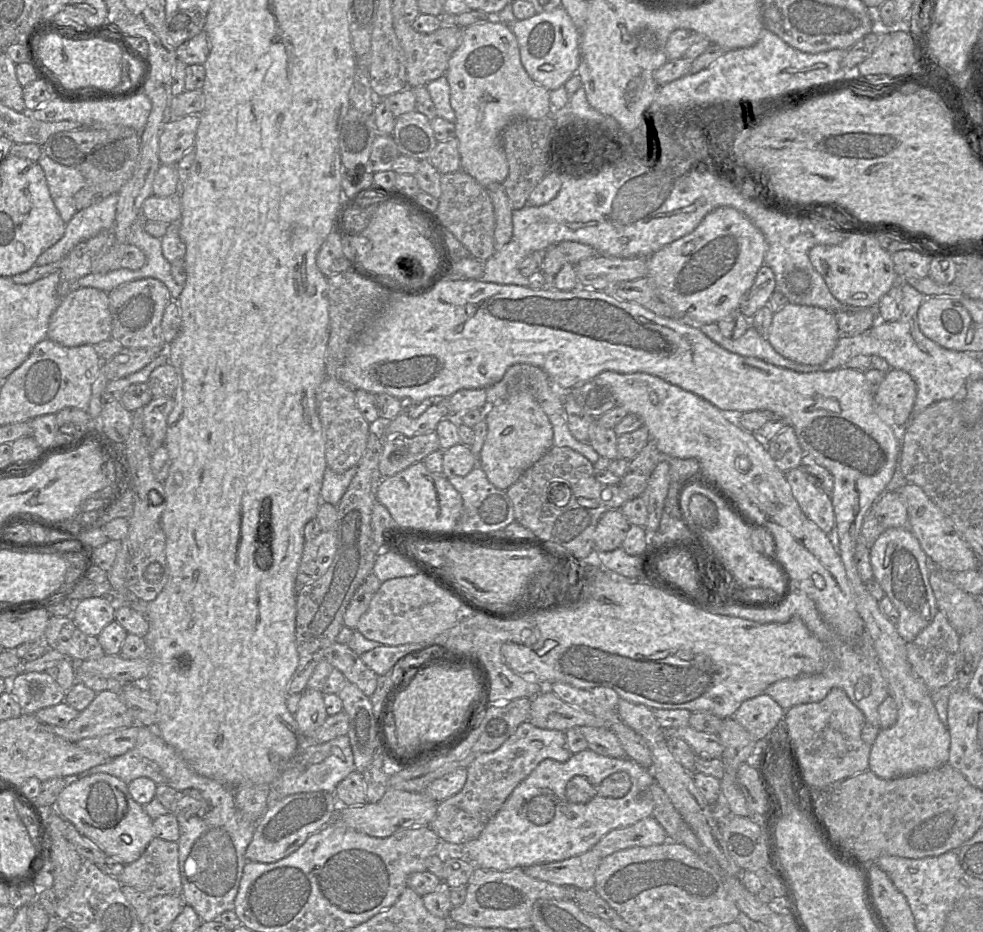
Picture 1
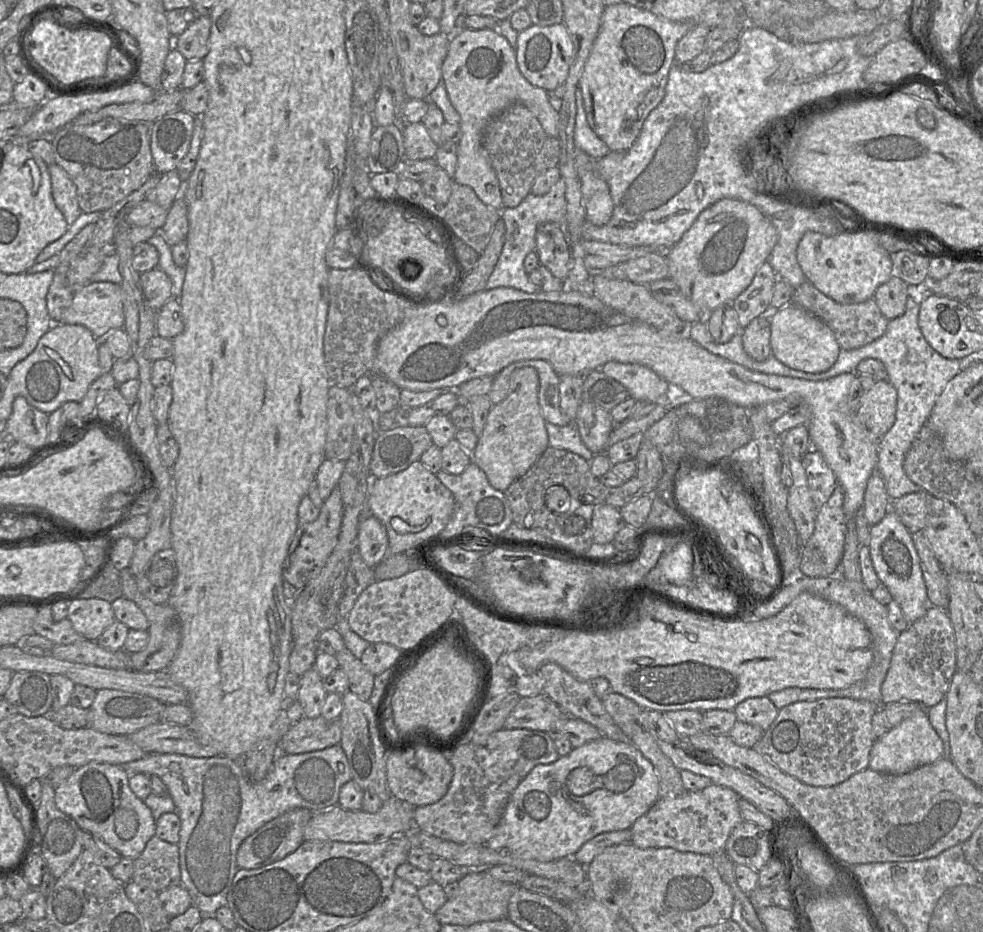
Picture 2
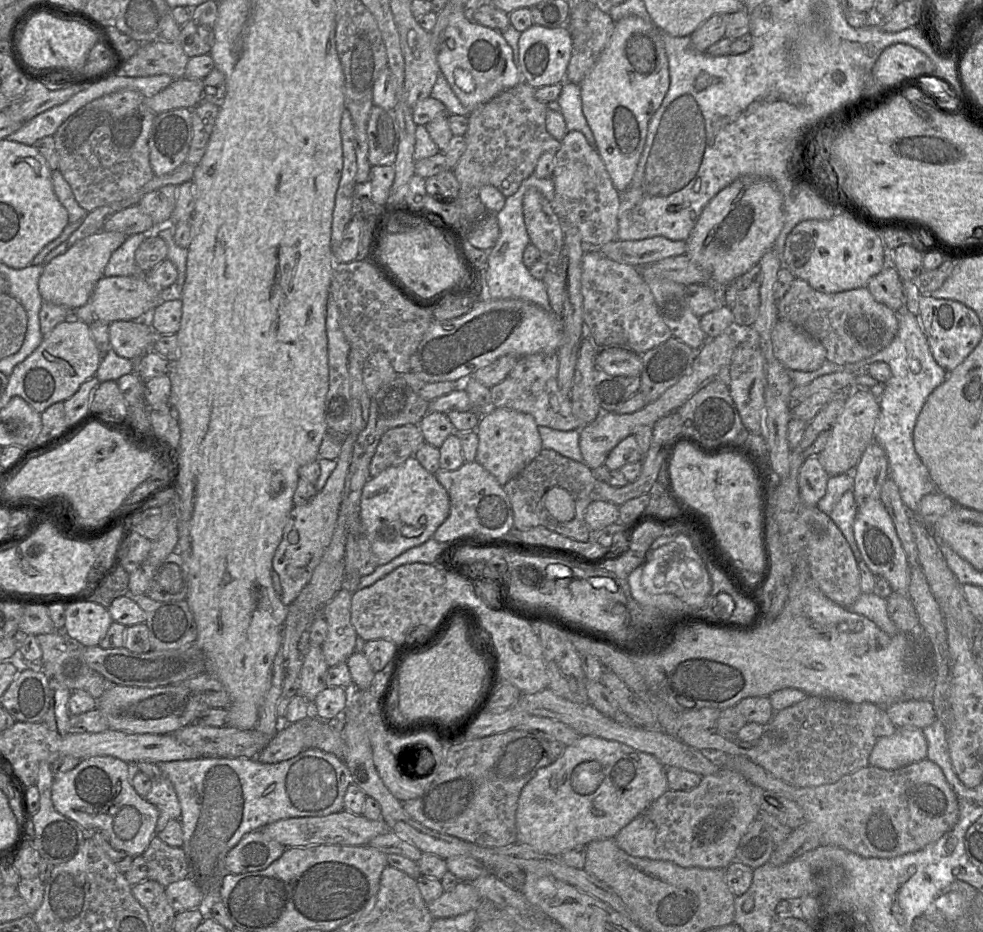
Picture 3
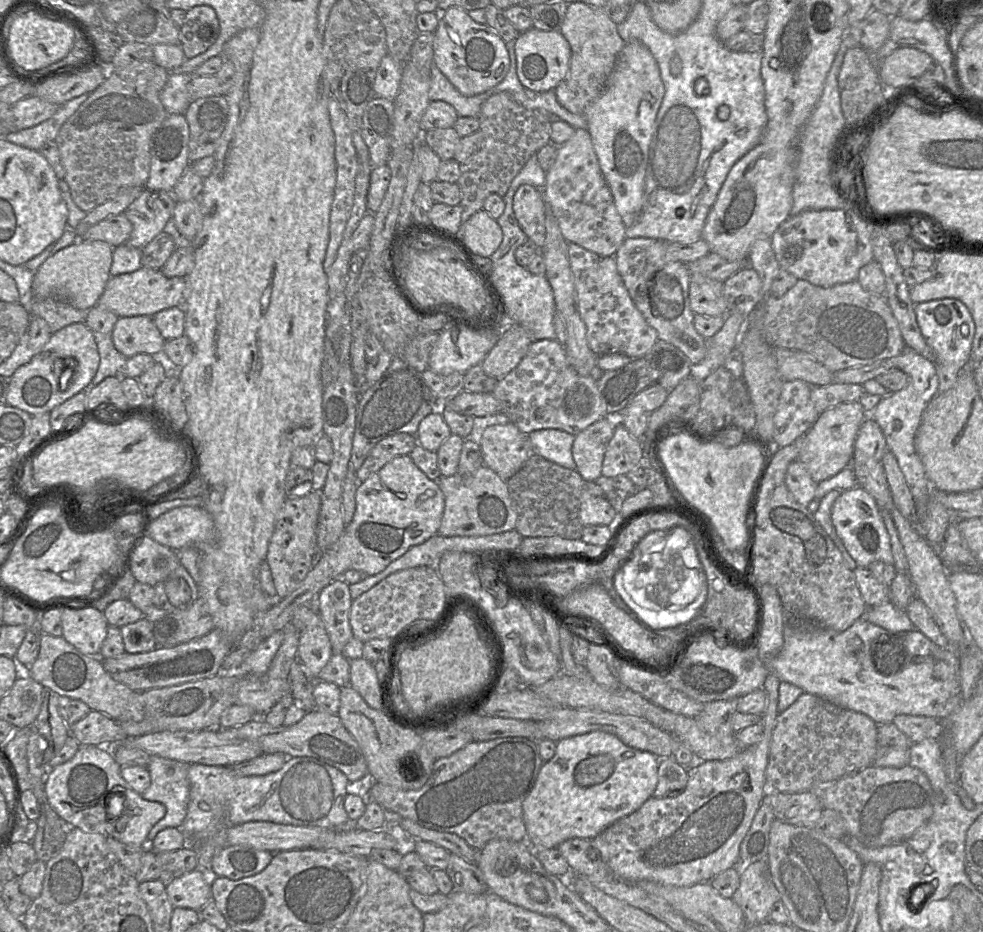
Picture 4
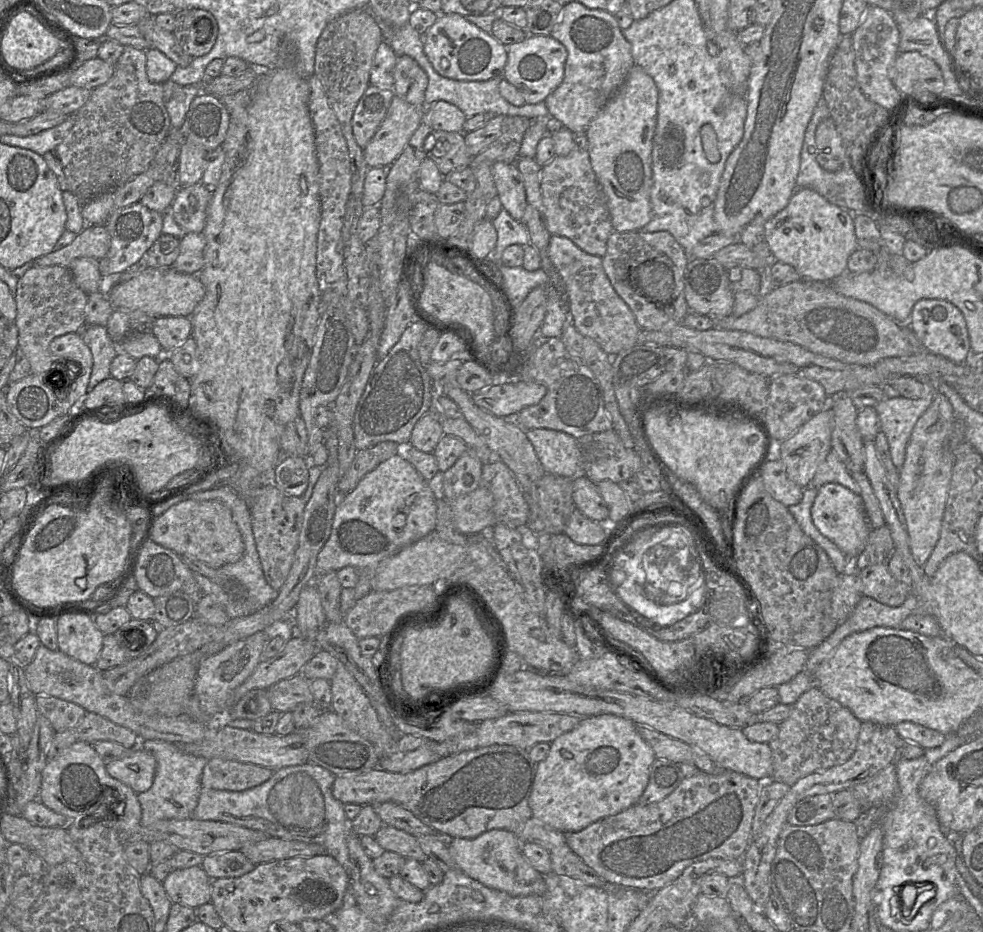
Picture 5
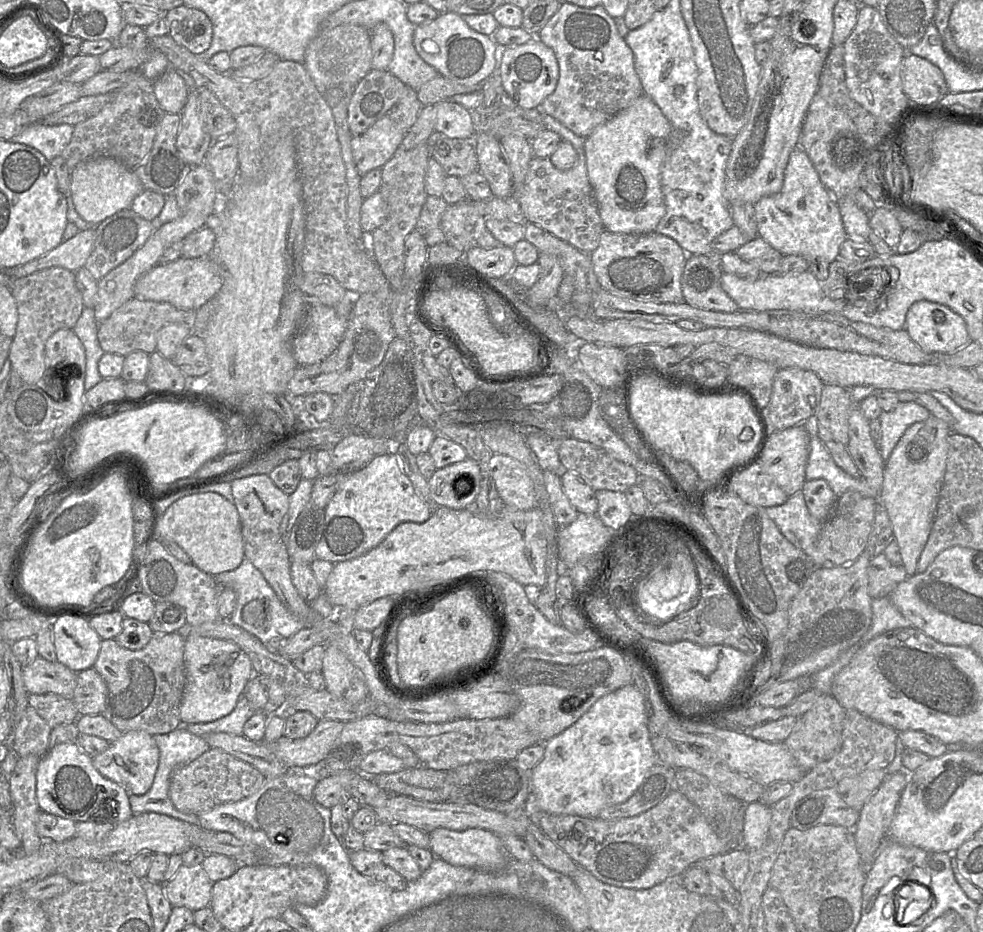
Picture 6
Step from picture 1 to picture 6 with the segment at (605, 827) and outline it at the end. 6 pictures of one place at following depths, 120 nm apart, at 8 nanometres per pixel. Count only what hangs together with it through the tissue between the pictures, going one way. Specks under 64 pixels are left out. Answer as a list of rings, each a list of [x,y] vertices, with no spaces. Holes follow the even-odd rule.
[[[633,684],[602,696],[572,726],[543,744],[544,758],[531,771],[532,794],[536,809],[553,815],[597,818],[603,809],[627,801],[656,763],[646,701]]]

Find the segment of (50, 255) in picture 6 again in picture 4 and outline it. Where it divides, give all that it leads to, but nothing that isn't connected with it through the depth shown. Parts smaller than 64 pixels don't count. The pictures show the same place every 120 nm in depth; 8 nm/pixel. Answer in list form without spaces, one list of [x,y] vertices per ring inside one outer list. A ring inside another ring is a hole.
[[[124,213],[110,216],[90,227],[80,240],[100,240],[113,248],[124,244],[129,239],[133,226]]]

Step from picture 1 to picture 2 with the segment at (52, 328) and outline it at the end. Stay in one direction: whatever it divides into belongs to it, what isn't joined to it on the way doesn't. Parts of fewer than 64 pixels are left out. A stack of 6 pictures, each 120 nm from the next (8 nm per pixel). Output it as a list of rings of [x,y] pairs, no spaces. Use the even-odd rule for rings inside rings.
[[[88,282],[74,291],[70,306],[60,323],[79,324],[103,340],[110,332],[123,328],[125,322],[120,285],[107,282]]]

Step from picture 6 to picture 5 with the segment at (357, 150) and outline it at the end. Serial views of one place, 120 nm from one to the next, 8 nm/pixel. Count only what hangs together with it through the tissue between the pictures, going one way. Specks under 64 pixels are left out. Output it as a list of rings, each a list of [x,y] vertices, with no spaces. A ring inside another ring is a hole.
[[[395,95],[386,117],[363,149],[368,167],[390,167],[423,121],[425,111],[426,107],[411,104]]]

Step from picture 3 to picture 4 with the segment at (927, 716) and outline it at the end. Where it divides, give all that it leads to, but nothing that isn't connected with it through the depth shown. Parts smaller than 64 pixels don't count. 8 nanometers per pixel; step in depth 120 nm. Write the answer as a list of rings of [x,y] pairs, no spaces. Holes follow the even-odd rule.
[[[897,715],[892,723],[912,743],[921,742],[926,739],[940,739],[943,734],[941,721],[933,717]]]

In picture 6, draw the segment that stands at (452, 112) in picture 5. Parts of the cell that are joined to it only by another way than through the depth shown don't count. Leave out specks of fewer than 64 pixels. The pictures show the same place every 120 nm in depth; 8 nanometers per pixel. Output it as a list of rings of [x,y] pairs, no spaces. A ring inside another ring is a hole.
[[[442,101],[435,105],[435,130],[451,139],[472,139],[475,134],[475,116],[462,105]]]

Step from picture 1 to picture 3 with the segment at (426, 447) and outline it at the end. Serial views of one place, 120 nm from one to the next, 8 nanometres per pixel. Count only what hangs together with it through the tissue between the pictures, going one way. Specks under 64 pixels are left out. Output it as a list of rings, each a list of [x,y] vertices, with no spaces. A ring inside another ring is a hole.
[[[407,424],[387,430],[377,445],[369,466],[371,477],[415,455],[425,442],[419,424]]]

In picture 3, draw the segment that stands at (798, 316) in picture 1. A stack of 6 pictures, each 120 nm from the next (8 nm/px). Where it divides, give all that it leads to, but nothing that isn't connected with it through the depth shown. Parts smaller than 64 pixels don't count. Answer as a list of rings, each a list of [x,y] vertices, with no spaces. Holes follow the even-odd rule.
[[[778,320],[772,332],[775,357],[788,369],[812,372],[826,361],[823,345],[792,323]]]

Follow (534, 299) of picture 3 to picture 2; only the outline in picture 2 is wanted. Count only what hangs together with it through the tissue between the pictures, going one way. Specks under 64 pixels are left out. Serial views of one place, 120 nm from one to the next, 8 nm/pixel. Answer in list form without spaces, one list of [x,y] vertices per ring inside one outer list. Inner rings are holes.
[[[562,178],[546,194],[537,196],[530,192],[517,207],[503,208],[500,211],[500,219],[505,224],[504,243],[499,259],[487,280],[485,290],[509,287],[530,294],[541,291],[539,286],[529,280],[524,270],[524,259],[527,254],[536,249],[535,235],[538,226],[546,222],[554,222],[561,224],[564,229],[565,214],[565,182]]]

